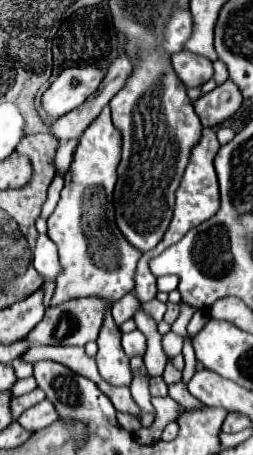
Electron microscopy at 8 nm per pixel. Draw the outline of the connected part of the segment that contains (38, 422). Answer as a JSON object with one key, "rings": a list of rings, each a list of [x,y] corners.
{"rings":[[[43,399],[41,403],[37,403],[29,411],[25,411],[17,421],[27,431],[39,431],[39,429],[45,429],[47,425],[51,425],[57,419],[59,419],[59,415],[57,415],[57,409],[53,407],[53,403],[49,403],[49,399]]]}

